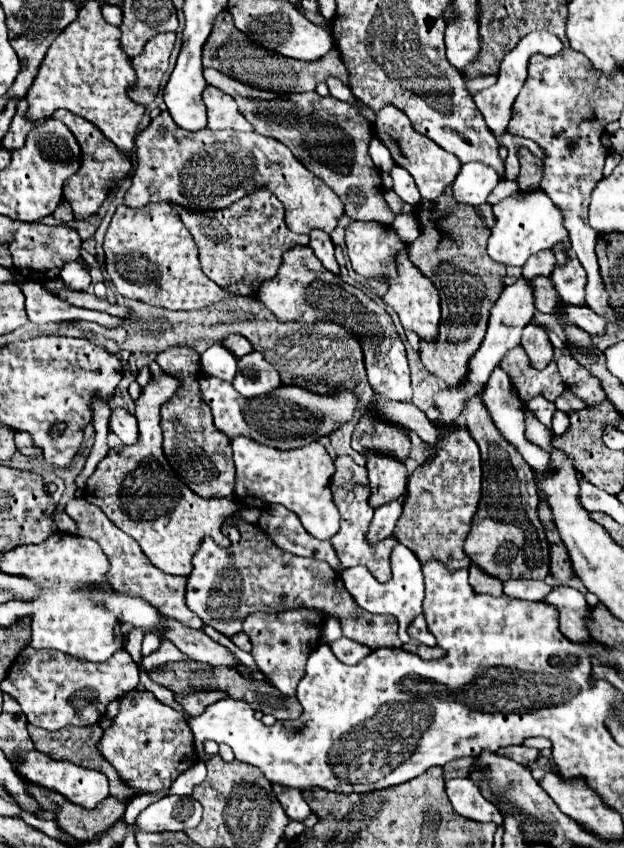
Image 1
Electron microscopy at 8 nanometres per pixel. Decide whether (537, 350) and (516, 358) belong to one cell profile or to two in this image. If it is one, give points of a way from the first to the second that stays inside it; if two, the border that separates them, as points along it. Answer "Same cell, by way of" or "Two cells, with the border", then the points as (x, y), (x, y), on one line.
Two cells, with the border (521, 345), (524, 347), (526, 354), (529, 356), (532, 366), (534, 368), (537, 368), (538, 370), (544, 369), (554, 359)

